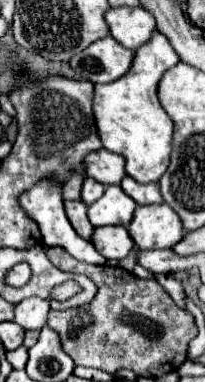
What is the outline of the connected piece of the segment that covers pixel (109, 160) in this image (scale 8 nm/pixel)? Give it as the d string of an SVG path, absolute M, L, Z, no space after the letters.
M99 149L85 155L83 163L85 175L93 177L103 185L119 185L121 179L125 177L125 159L107 149Z

